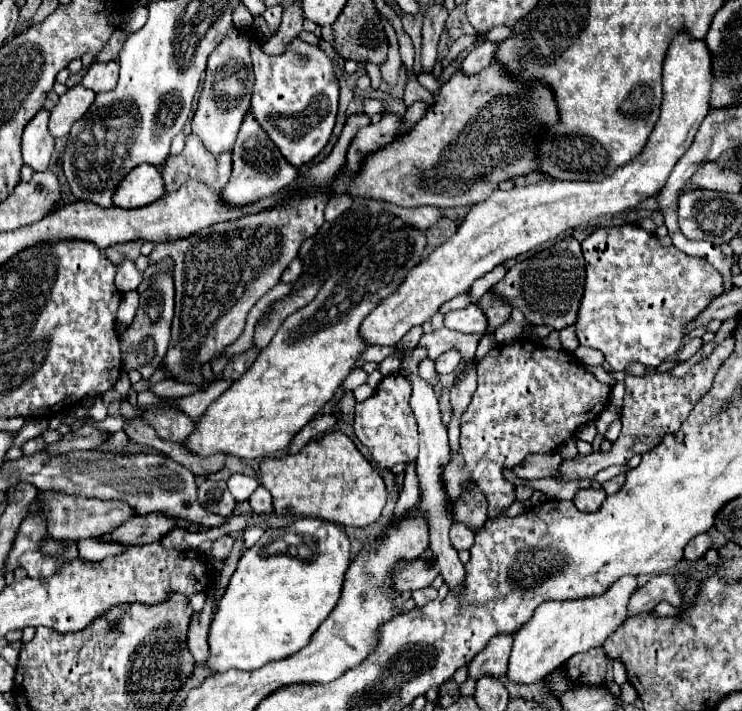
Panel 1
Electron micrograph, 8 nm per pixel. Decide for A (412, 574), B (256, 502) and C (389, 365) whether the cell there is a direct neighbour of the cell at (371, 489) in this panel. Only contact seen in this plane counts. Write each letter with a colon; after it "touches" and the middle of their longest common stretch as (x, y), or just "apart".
A: apart
B: touches (270, 495)
C: apart

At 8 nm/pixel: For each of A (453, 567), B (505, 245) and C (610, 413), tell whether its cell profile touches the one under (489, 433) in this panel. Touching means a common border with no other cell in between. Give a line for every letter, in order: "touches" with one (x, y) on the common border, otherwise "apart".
A: touches (442, 483)
B: apart
C: touches (601, 412)

